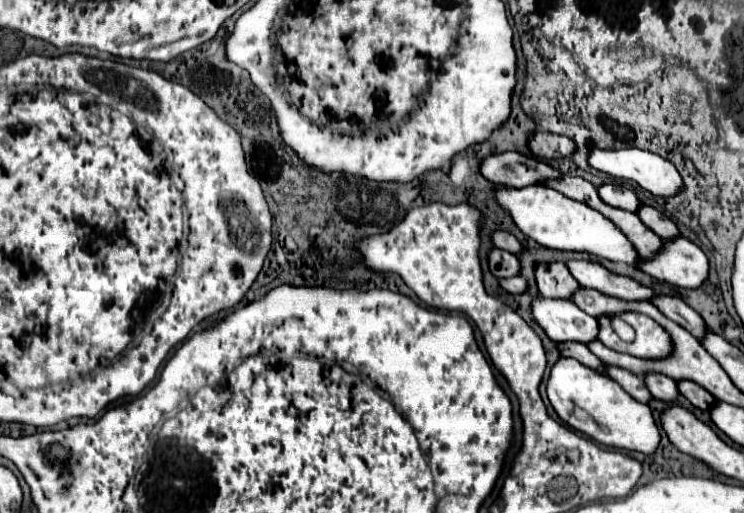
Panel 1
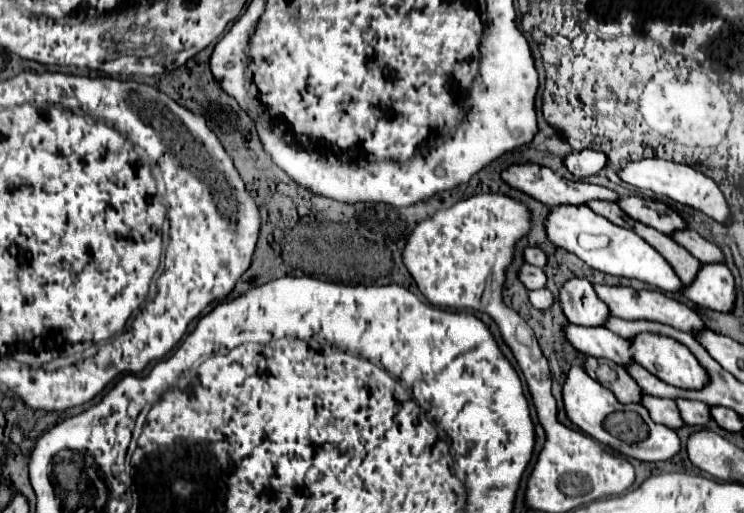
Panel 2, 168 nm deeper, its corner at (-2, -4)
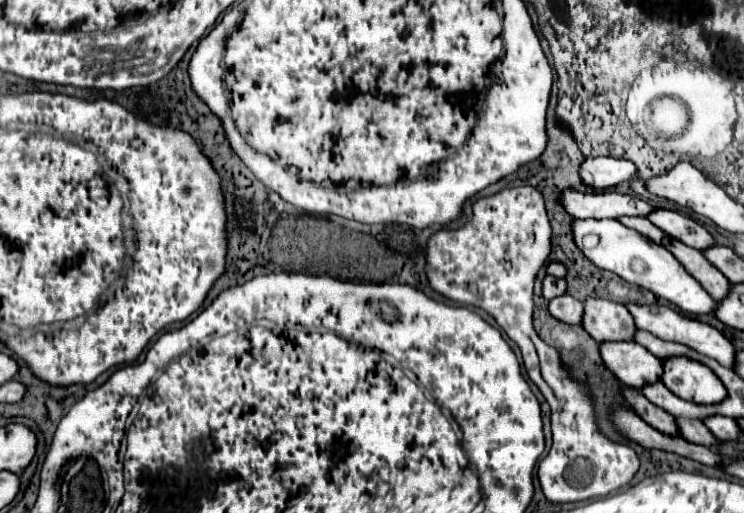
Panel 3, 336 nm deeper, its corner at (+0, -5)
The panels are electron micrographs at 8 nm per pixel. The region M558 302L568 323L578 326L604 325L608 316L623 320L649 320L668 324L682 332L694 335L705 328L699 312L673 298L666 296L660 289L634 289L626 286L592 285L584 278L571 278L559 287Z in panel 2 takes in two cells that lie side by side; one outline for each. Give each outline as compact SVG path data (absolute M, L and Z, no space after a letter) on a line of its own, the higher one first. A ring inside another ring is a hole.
M571 278L559 287L558 302L568 323L578 326L601 326L610 316L609 309L584 278Z
M593 285L597 297L604 302L610 312L610 316L623 320L649 320L668 324L682 332L694 335L698 330L705 328L699 312L673 298L666 296L660 289L634 289L626 286Z

